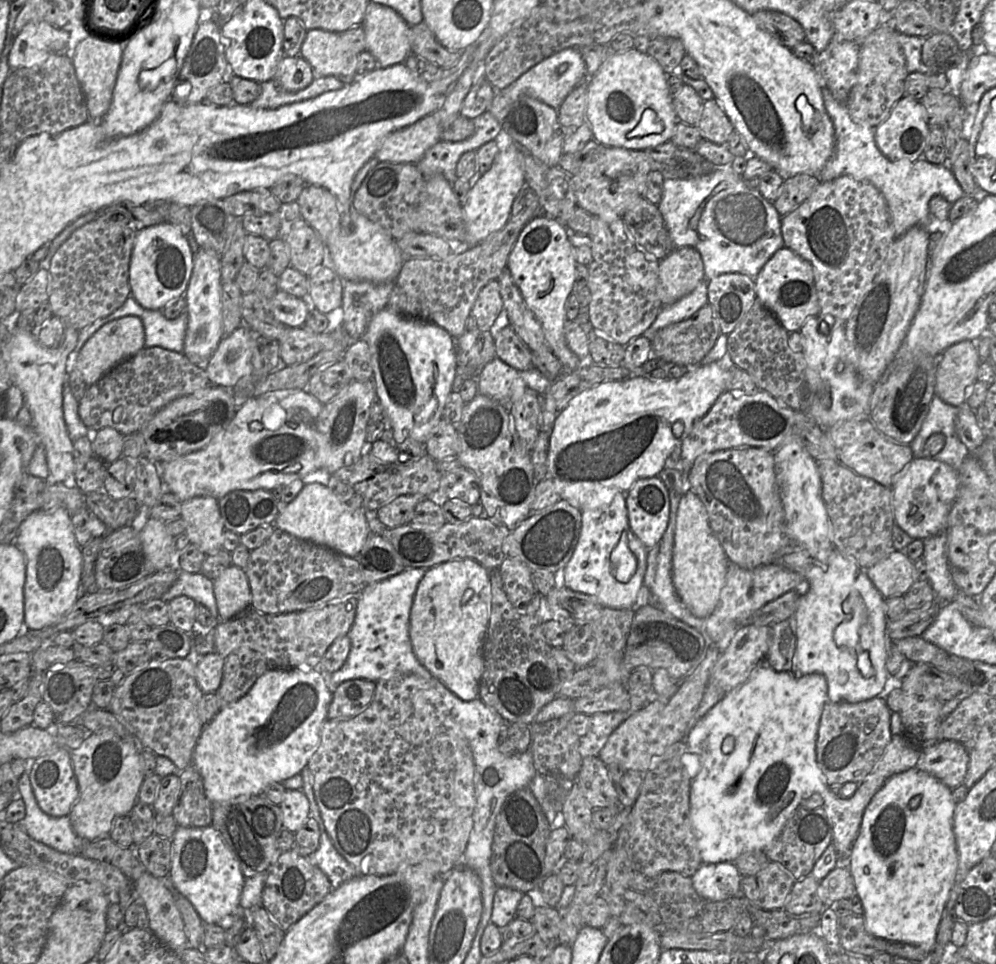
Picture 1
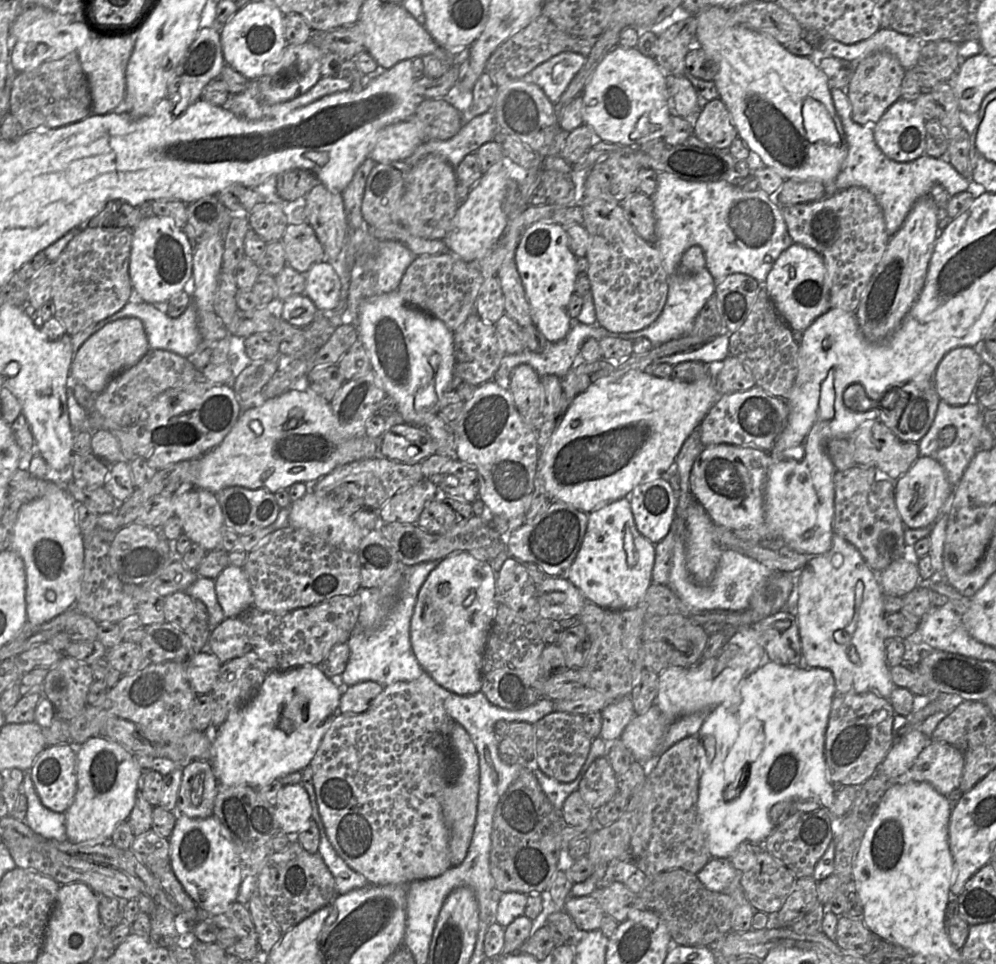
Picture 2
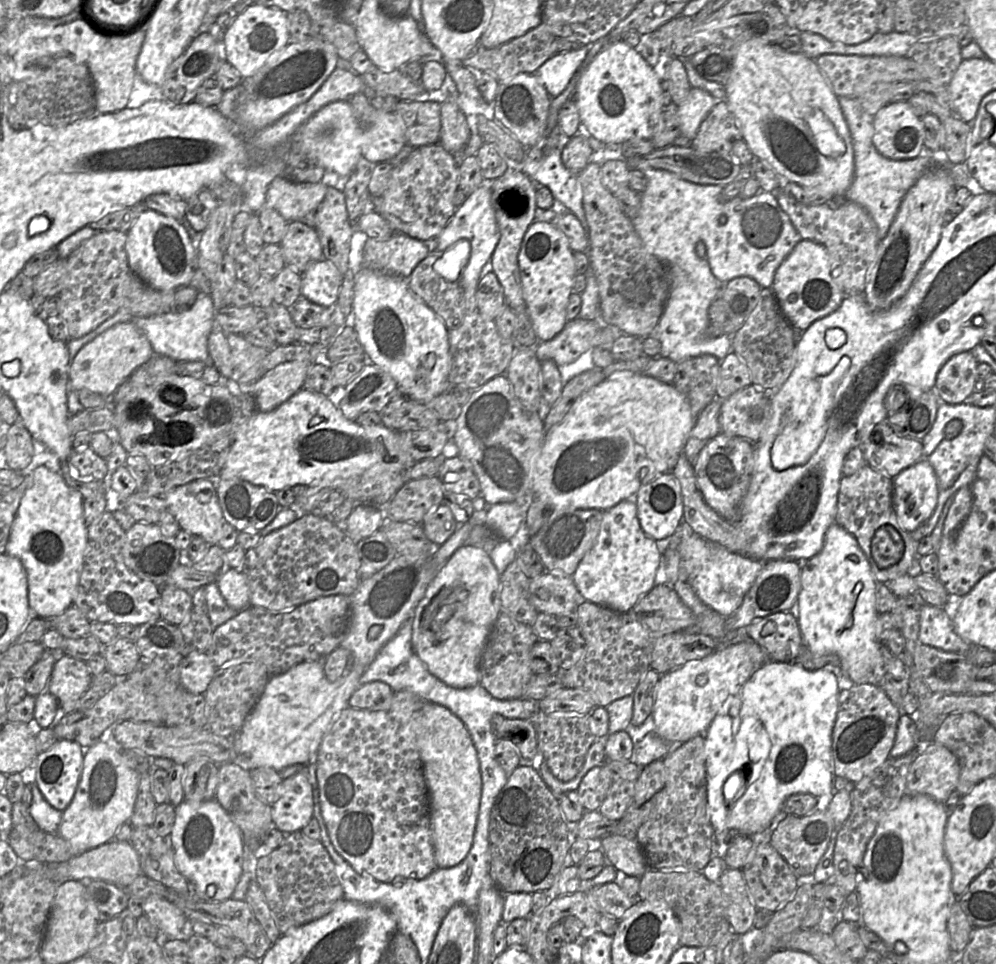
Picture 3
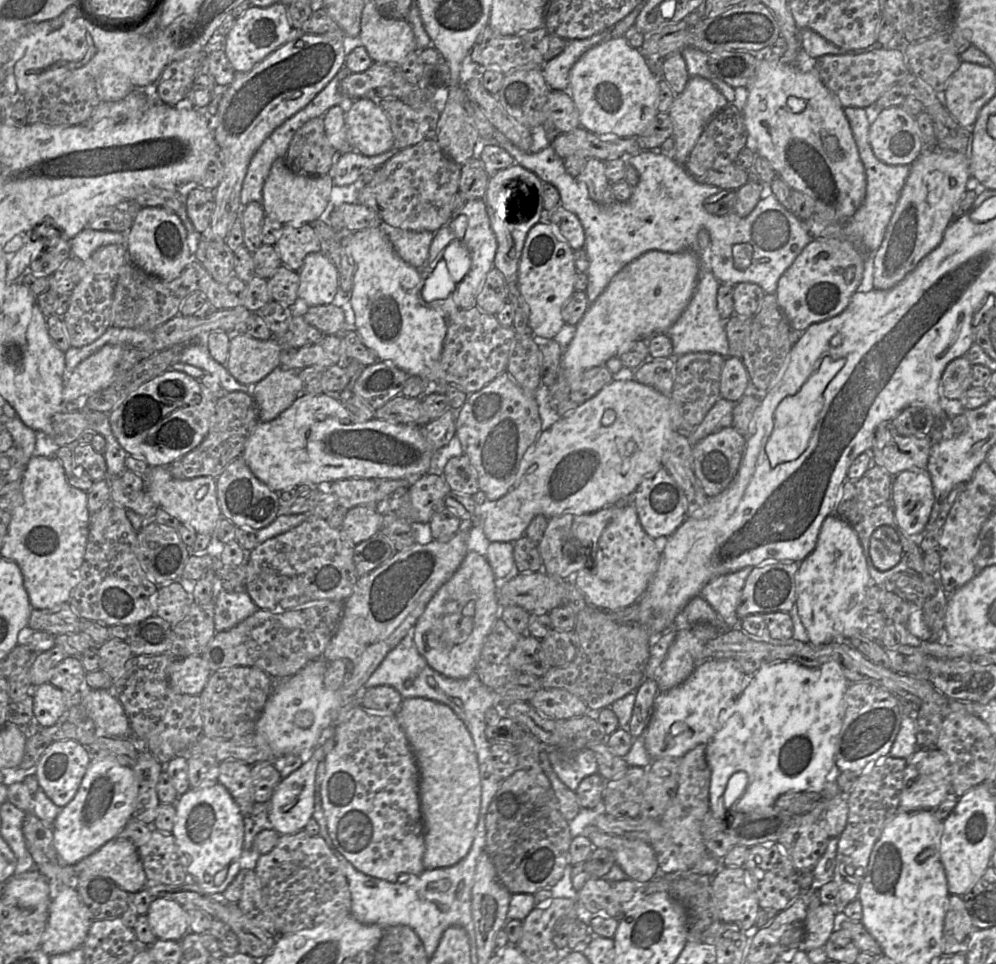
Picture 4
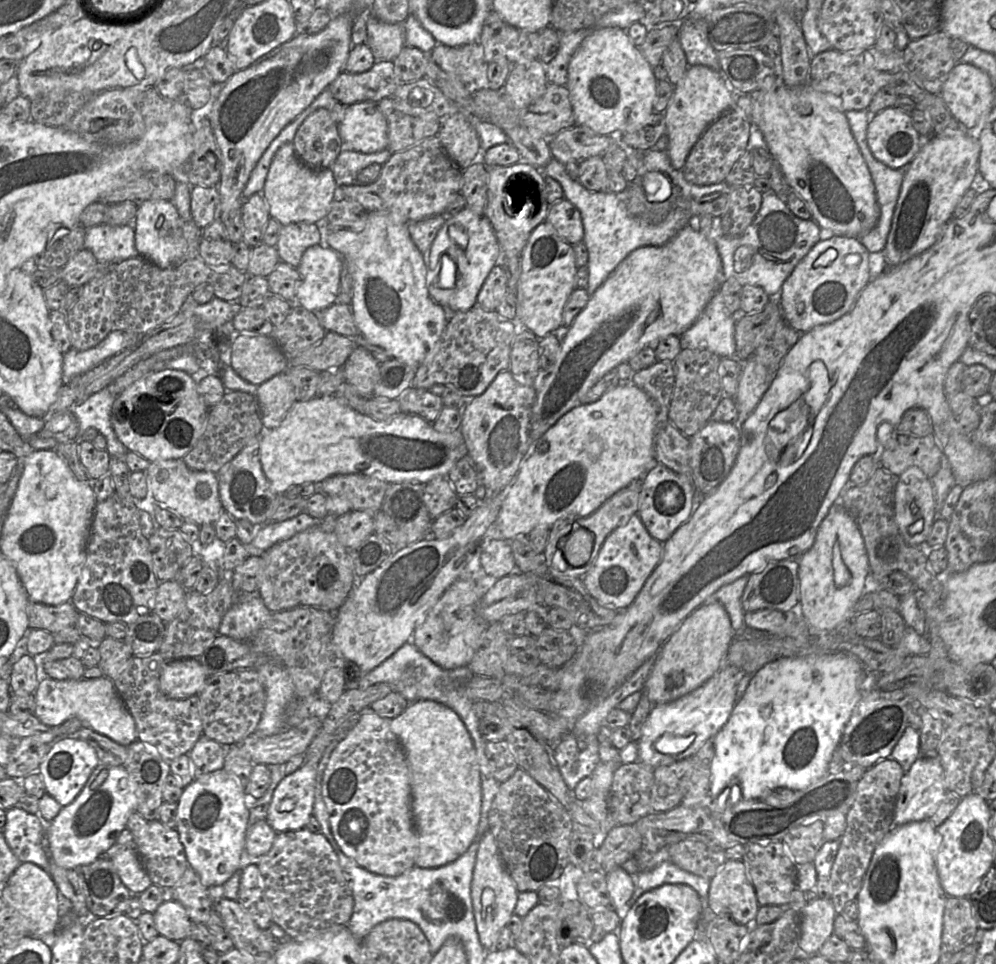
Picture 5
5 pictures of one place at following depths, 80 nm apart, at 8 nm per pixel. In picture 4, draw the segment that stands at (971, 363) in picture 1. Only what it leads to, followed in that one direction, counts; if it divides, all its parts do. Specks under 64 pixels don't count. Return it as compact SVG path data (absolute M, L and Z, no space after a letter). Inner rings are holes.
M965 357L952 360L941 376L941 391L945 398L959 400L971 387L972 365Z

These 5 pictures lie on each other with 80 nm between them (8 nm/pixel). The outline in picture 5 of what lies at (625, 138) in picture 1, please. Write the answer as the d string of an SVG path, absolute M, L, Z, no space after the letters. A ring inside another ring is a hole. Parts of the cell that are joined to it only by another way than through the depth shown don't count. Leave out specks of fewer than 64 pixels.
M603 27L596 29L582 41L568 65L567 88L570 93L570 101L572 104L576 125L586 126L600 135L608 135L612 132L621 132L623 134L631 133L640 129L647 124L649 117L654 113L653 105L656 97L657 82L658 80L654 75L653 69L641 53L639 47L632 43L626 30L618 27Z

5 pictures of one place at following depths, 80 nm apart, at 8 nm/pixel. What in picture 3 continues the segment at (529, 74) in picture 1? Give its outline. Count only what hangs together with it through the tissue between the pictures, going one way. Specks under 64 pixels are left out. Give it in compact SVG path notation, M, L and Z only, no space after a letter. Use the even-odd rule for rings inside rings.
M591 45L556 53L536 72L538 81L546 88L551 98L559 96L568 86L571 79L583 66Z

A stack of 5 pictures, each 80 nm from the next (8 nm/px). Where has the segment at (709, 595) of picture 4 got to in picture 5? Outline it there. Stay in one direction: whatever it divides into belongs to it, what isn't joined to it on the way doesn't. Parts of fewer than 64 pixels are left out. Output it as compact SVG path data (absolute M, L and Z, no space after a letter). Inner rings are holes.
M742 576L719 588L711 599L725 608L734 632L747 629L744 624L745 612L741 605L741 598L747 582L748 576Z

